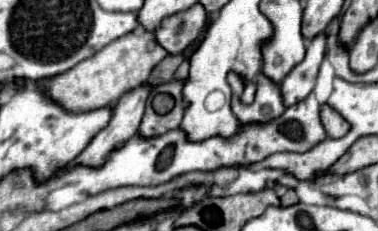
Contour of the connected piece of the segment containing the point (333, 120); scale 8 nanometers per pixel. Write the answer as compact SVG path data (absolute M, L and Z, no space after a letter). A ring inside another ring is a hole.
M324 103L320 107L320 121L326 129L326 135L332 139L344 137L344 133L348 133L348 129L350 129L348 121L344 121L344 117L340 117L328 103Z

